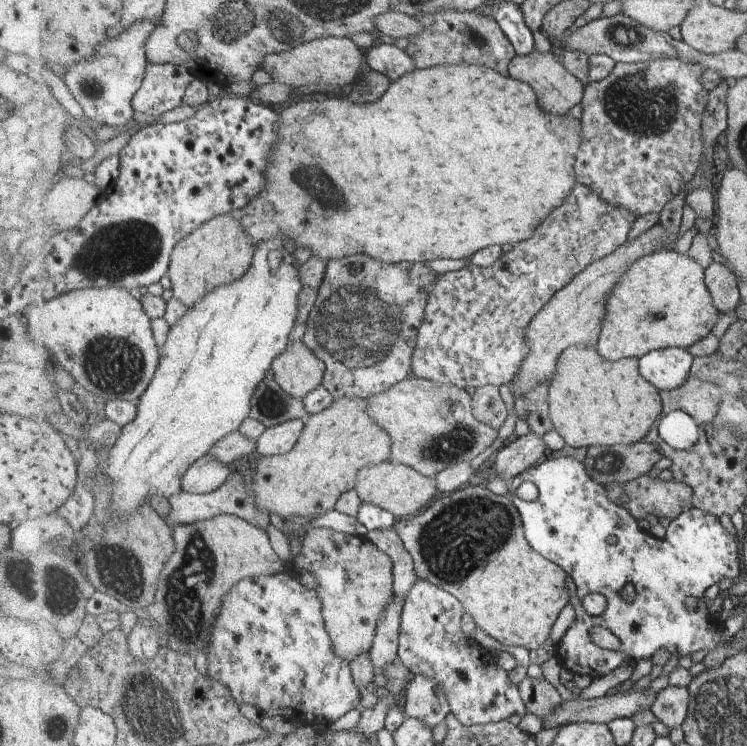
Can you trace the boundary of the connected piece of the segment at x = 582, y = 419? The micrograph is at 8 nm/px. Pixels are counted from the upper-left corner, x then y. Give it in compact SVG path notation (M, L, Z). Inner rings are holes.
M573 345L562 352L550 385L550 415L556 429L567 445L580 449L590 446L628 445L643 441L662 414L662 391L649 382L640 370L638 358L610 361L596 347Z

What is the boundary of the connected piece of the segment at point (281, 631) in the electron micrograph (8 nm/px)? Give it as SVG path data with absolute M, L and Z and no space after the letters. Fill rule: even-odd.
M282 572L281 574L274 574L273 576L262 576L261 578L247 578L243 582L239 582L237 586L231 589L231 592L223 598L223 606L221 612L219 612L219 618L215 620L215 628L211 632L211 642L209 642L209 650L207 650L206 659L208 661L206 676L222 682L231 690L233 698L239 704L251 704L257 710L262 712L273 712L275 706L281 708L285 706L285 700L289 700L289 694L291 694L291 700L297 700L297 712L299 712L299 706L303 704L303 712L305 712L305 704L307 704L307 724L317 724L323 726L325 723L337 720L341 716L345 716L349 710L353 708L361 708L359 702L361 702L360 690L355 684L353 675L351 674L352 663L349 660L343 660L339 658L334 651L334 639L331 638L330 631L327 630L322 598L319 598L318 591L307 586L303 586L301 582L297 582L295 576L291 576L289 572Z

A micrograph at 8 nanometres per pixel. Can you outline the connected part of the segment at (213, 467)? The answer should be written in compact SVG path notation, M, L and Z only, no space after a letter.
M202 456L191 465L181 482L183 491L188 493L210 493L217 490L231 476L227 465L213 456Z

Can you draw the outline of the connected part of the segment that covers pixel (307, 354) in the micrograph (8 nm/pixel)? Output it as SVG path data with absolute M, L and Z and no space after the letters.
M302 339L291 341L272 366L274 379L295 398L305 398L325 382L326 362Z

